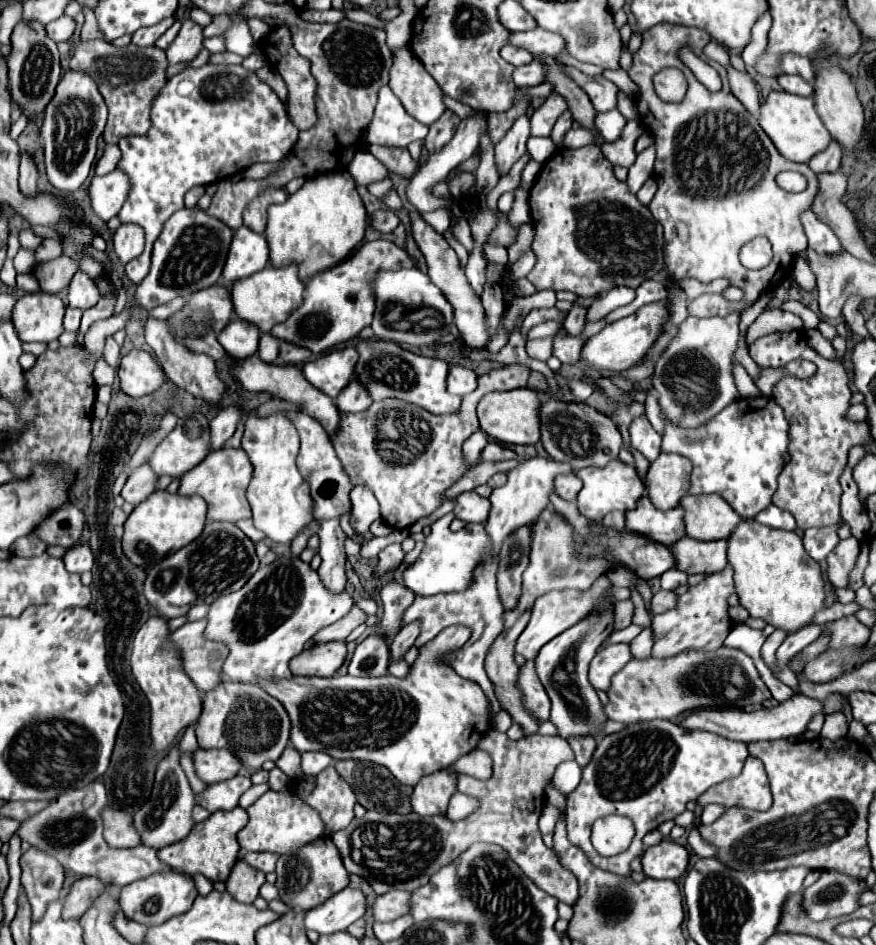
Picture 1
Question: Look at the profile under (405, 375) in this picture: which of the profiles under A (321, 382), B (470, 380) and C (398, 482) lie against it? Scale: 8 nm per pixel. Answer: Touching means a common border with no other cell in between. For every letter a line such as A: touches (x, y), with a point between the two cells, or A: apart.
A: touches (356, 361)
B: touches (446, 387)
C: touches (420, 406)

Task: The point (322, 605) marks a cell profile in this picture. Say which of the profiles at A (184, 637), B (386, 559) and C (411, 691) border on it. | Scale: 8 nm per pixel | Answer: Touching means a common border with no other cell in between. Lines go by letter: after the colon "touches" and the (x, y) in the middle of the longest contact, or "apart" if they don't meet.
A: touches (218, 642)
B: apart
C: touches (272, 677)

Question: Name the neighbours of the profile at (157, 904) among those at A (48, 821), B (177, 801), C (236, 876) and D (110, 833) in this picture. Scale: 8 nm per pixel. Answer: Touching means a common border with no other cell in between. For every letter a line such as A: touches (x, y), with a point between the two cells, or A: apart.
A: touches (143, 878)
B: apart
C: apart
D: apart

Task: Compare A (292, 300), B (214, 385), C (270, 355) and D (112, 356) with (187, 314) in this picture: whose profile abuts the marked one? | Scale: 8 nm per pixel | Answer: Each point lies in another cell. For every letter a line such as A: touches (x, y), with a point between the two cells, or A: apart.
A: touches (232, 303)
B: touches (188, 347)
C: apart
D: apart

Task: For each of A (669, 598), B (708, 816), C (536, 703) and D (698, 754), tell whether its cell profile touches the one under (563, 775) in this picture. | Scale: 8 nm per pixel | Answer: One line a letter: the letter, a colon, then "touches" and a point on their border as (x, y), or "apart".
A: apart
B: apart
C: apart
D: touches (578, 783)

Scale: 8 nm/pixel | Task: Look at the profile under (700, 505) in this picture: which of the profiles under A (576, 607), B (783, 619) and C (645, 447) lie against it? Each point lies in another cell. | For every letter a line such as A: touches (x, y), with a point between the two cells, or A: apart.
A: apart
B: touches (734, 529)
C: apart

